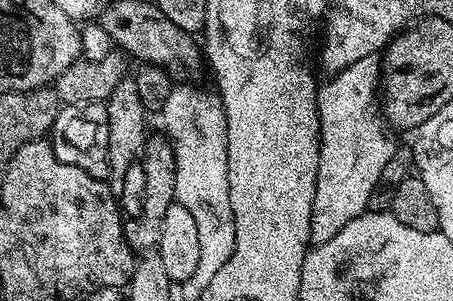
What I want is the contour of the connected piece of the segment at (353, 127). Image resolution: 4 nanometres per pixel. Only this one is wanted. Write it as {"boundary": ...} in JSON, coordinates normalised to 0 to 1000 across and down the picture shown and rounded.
{"boundary":[[[808,186],[728,262],[724,279],[706,276],[695,309],[704,369],[704,548],[687,714],[687,791],[695,811],[726,804],[753,751],[810,701],[815,645],[823,645],[850,538],[868,525],[876,488],[837,336],[839,203]]]}

